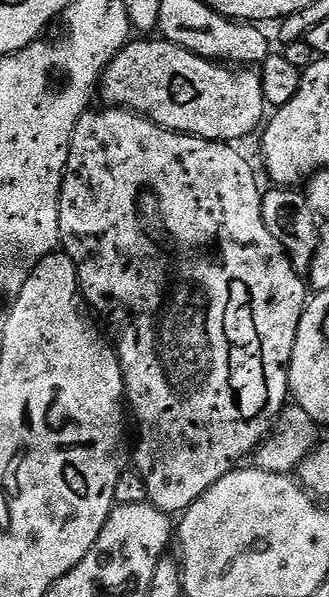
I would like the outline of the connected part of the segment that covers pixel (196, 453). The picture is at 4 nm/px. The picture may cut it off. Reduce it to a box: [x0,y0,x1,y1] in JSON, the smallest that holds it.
[59,107,309,515]

